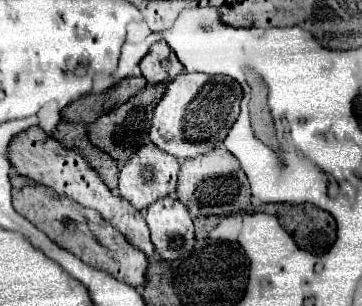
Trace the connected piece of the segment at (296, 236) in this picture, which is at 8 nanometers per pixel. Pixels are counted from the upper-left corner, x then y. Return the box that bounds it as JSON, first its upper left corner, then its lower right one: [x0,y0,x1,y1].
[265,204,335,254]

